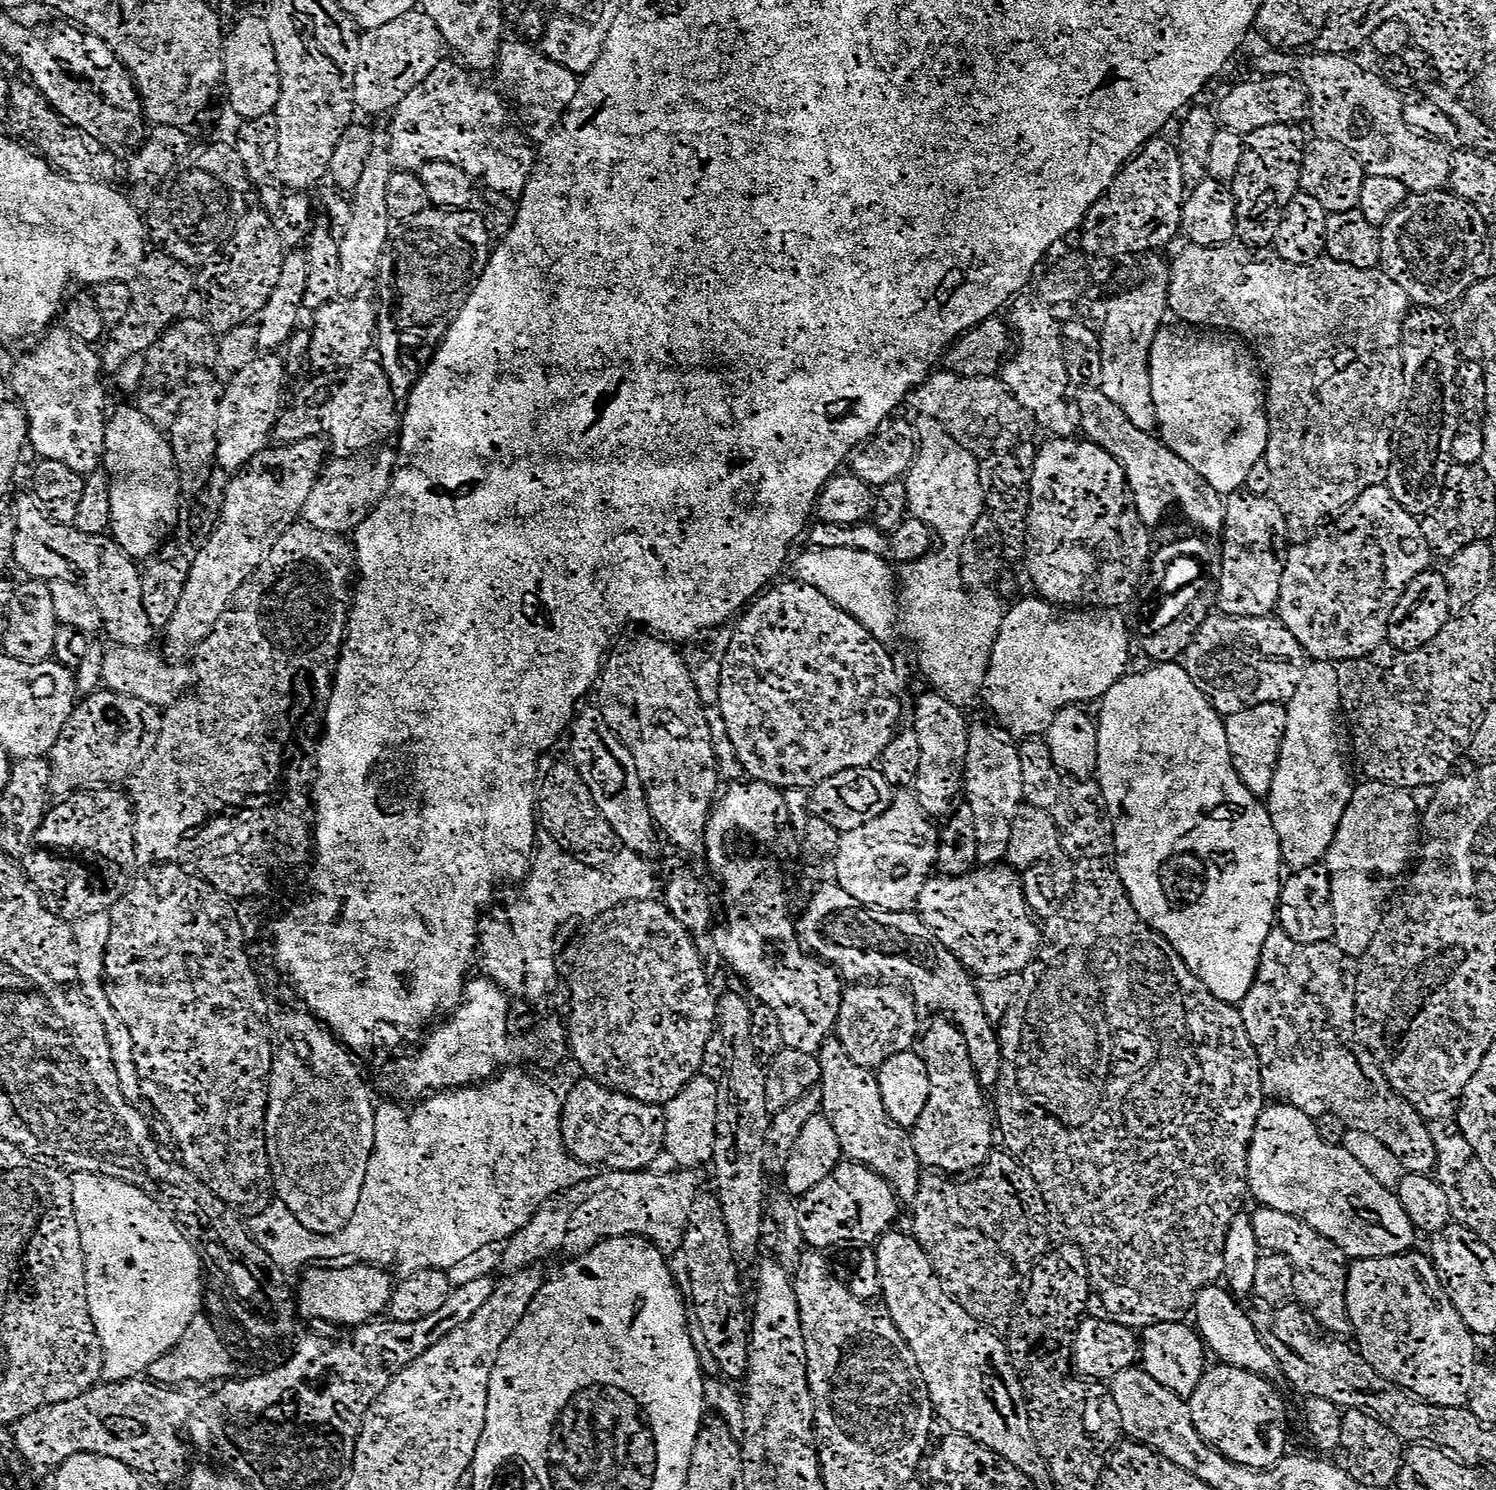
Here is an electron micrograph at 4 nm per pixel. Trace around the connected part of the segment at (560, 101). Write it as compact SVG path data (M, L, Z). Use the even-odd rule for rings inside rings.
M505 35L498 57L498 73L504 79L504 84L508 87L508 92L512 95L511 103L520 107L520 120L523 131L528 139L532 142L543 142L556 131L560 125L560 120L564 117L565 112L574 102L574 98L580 89L580 80L577 73L570 71L559 59L551 60L548 56L543 56L531 43L525 42L519 35Z

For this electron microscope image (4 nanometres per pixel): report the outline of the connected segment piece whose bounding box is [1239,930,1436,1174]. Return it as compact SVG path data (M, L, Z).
M1273 930L1266 938L1254 982L1239 1005L1246 1034L1250 1034L1250 1042L1254 1042L1258 1054L1264 1095L1276 1102L1293 1104L1313 1118L1327 1112L1338 1114L1349 1129L1378 1138L1390 1154L1399 1158L1401 1169L1431 1173L1436 1167L1436 1151L1425 1117L1392 1089L1383 1070L1356 1037L1357 971L1357 961L1335 942L1303 944L1279 930Z

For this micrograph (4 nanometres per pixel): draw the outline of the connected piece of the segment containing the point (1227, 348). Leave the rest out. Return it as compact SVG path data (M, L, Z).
M1183 322L1175 325L1177 328L1161 327L1152 343L1152 393L1154 394L1154 406L1156 407L1156 418L1159 427L1168 431L1167 443L1180 455L1190 466L1198 470L1200 477L1212 487L1215 492L1221 494L1232 494L1244 484L1244 479L1252 472L1256 463L1264 460L1264 452L1268 449L1268 410L1266 407L1266 396L1262 391L1262 376L1258 371L1257 361L1253 353L1239 339L1225 334L1220 330L1201 330L1196 326L1189 326Z

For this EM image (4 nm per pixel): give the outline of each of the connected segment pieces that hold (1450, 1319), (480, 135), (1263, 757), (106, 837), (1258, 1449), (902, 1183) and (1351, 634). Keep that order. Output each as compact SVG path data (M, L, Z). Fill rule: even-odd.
M1416 1250L1398 1256L1356 1258L1347 1265L1344 1282L1344 1302L1351 1331L1356 1331L1355 1347L1361 1356L1384 1378L1413 1396L1443 1408L1463 1408L1468 1402L1470 1378L1478 1363L1477 1337L1462 1322L1454 1302L1446 1294L1431 1259L1419 1256Z
M442 58L423 82L408 91L396 105L396 114L390 124L388 153L397 169L418 172L427 163L446 161L458 166L473 180L481 180L486 170L502 170L502 158L496 142L502 128L512 124L509 105L506 102L505 105L494 91L476 84L464 66L454 62Z
M1266 702L1250 705L1238 713L1230 714L1224 722L1234 770L1238 770L1238 778L1242 778L1244 785L1261 798L1267 797L1274 780L1274 770L1286 730L1287 713L1287 707L1283 703Z
M96 786L70 793L66 800L49 807L34 834L37 847L59 852L74 852L77 848L92 850L106 856L123 867L129 867L135 851L135 817L132 804L125 791L114 786Z
M1217 1363L1216 1368L1209 1367L1198 1382L1192 1396L1187 1397L1190 1414L1198 1434L1210 1447L1216 1448L1226 1458L1251 1468L1268 1468L1277 1464L1286 1454L1288 1432L1284 1429L1284 1404L1275 1392L1273 1381L1264 1380L1258 1374L1235 1368L1229 1364Z
M838 1038L824 1041L818 1055L820 1107L830 1126L834 1126L834 1134L838 1134L841 1153L851 1163L864 1164L877 1172L892 1187L892 1193L901 1205L911 1205L918 1194L922 1165L918 1154L914 1154L909 1129L894 1122L882 1102L879 1075L873 1069L854 1062Z
M1373 483L1371 488L1373 493L1365 491L1358 505L1362 511L1373 513L1368 512L1357 520L1337 515L1336 524L1322 529L1305 544L1296 544L1289 552L1287 549L1283 557L1276 603L1278 619L1294 634L1309 657L1333 662L1356 660L1381 647L1386 640L1391 610L1399 596L1416 575L1429 567L1428 559L1433 559L1434 553L1424 537L1423 523L1410 515L1383 483Z

